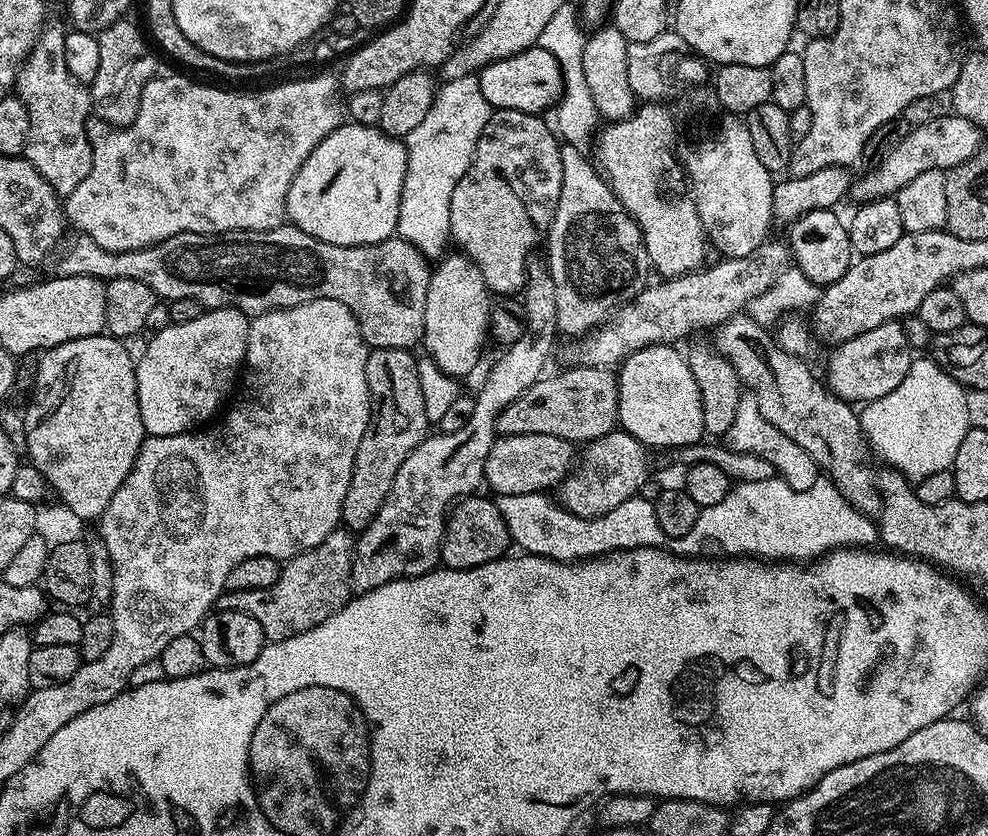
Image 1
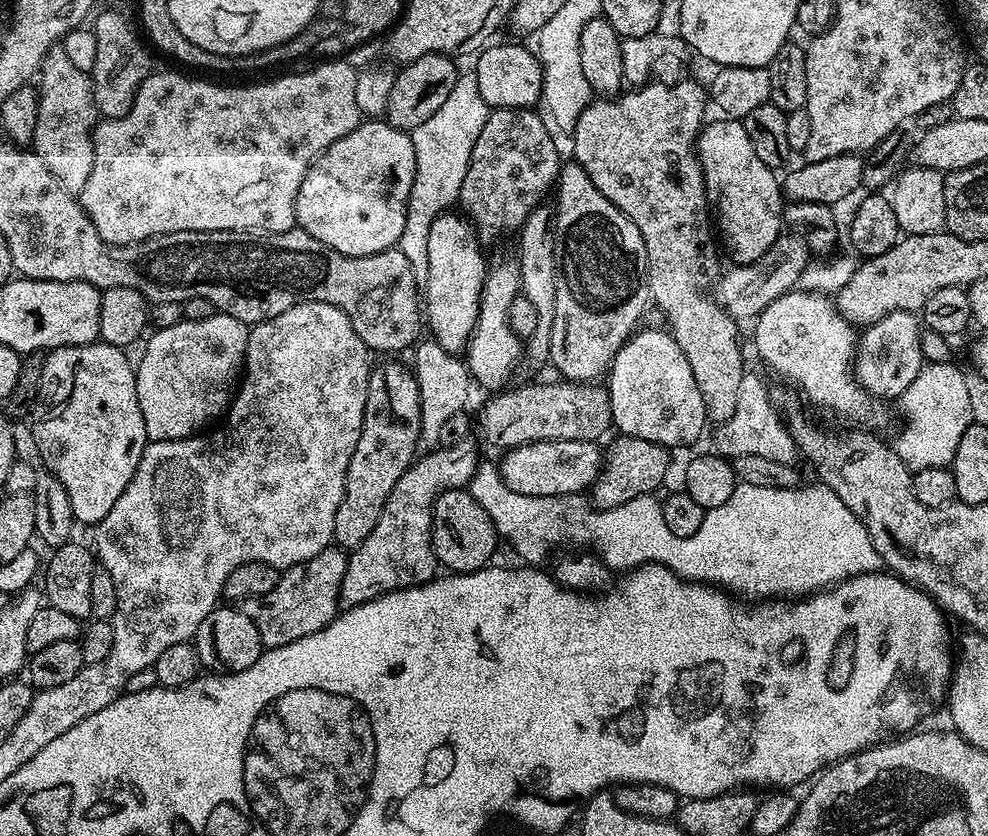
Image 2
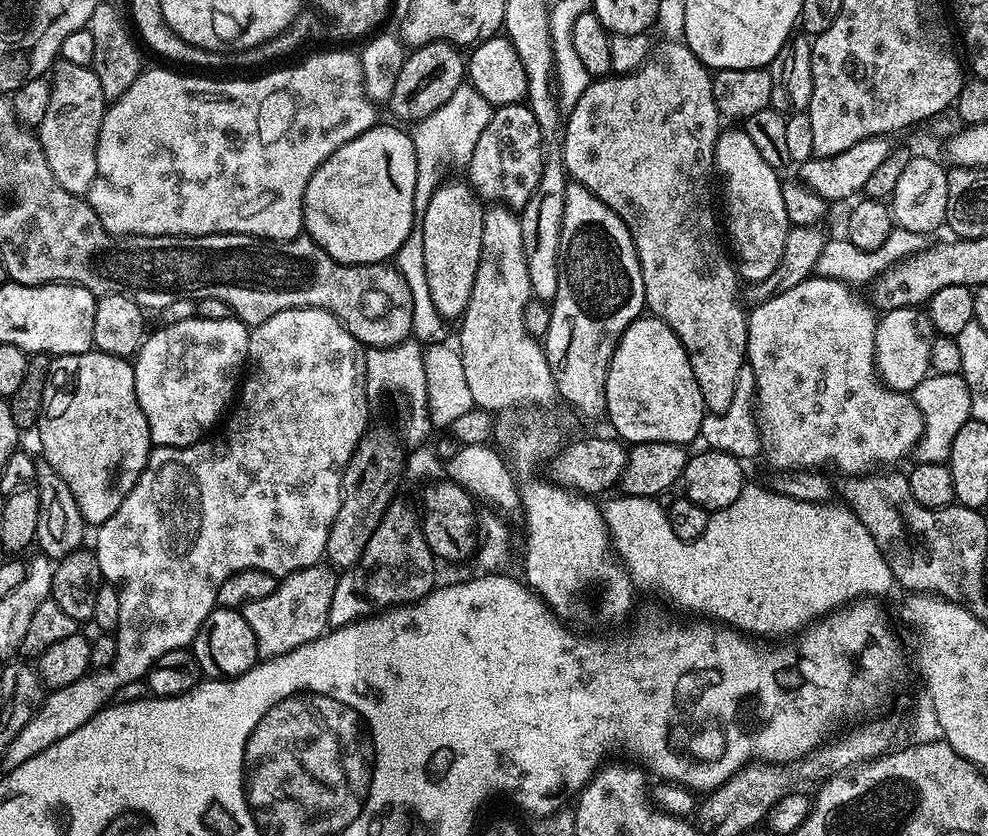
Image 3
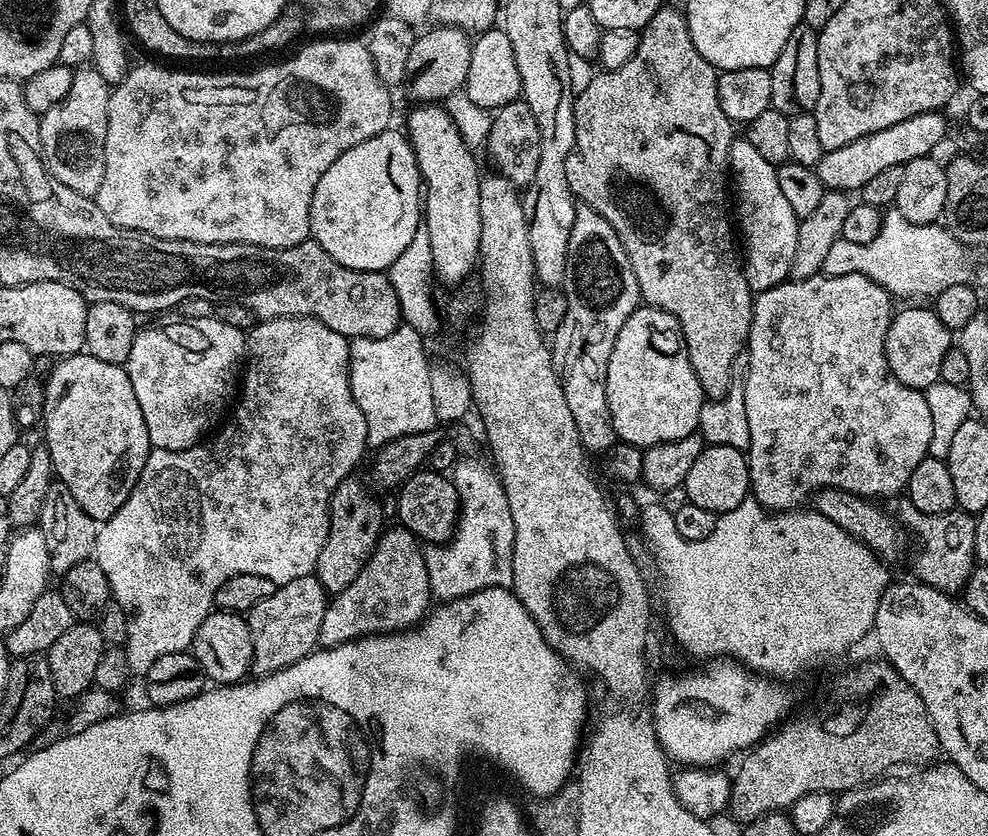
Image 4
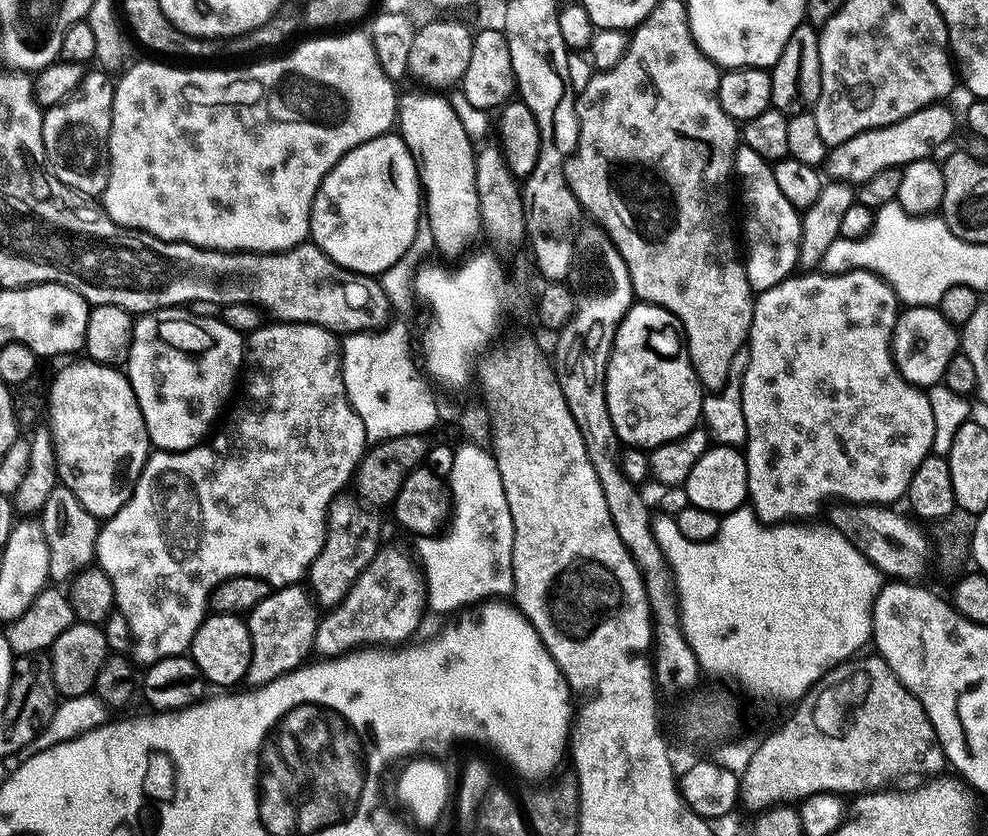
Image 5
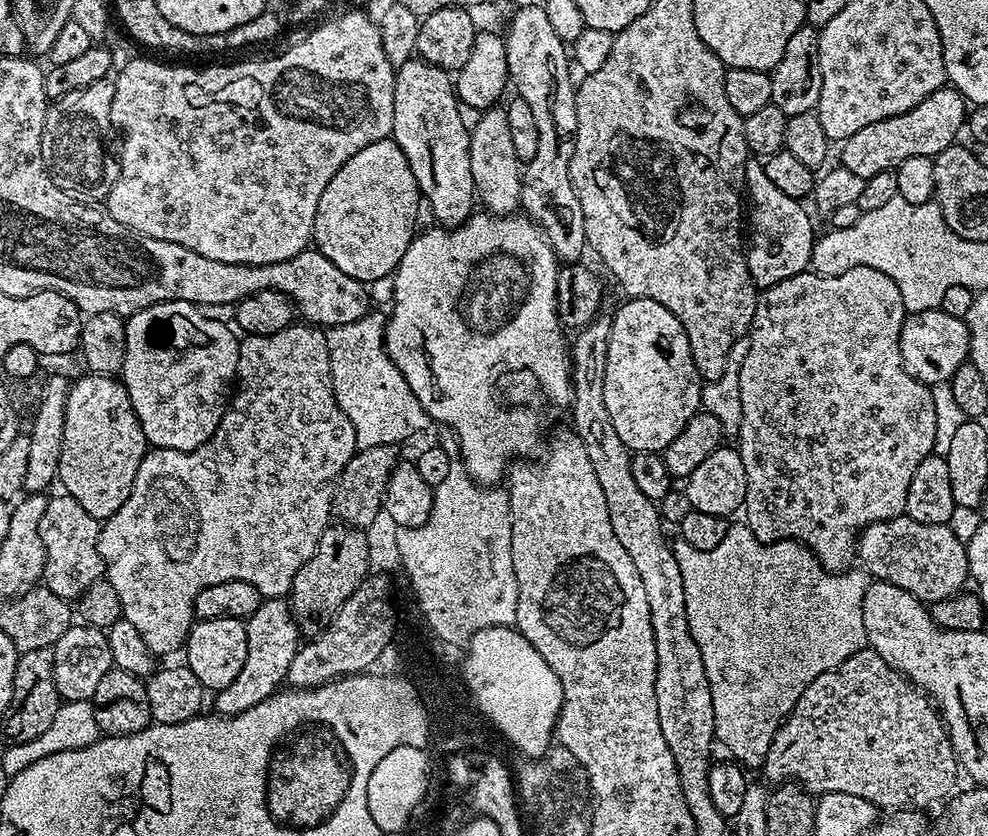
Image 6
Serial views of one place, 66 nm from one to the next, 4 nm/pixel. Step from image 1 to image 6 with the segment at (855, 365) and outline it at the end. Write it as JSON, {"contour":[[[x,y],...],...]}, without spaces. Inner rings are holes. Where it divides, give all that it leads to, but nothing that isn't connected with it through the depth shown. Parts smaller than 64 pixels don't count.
{"contour":[[[924,306],[905,315],[900,335],[902,366],[916,380],[926,385],[949,383],[958,366],[969,363],[970,330],[965,318],[954,318],[938,306]]]}

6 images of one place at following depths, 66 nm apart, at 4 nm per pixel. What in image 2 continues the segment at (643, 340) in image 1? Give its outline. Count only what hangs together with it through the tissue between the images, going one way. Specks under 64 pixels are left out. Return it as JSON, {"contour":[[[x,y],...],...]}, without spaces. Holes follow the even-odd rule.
{"contour":[[[782,234],[774,242],[774,246],[770,246],[770,250],[766,250],[766,254],[762,254],[762,258],[758,258],[755,264],[738,264],[729,267],[729,272],[727,269],[721,275],[714,288],[716,301],[724,306],[732,315],[733,320],[755,321],[761,310],[770,306],[770,302],[774,302],[774,298],[793,291],[798,283],[799,275],[802,274],[802,270],[806,270],[809,263],[808,247],[801,242],[799,236]]]}

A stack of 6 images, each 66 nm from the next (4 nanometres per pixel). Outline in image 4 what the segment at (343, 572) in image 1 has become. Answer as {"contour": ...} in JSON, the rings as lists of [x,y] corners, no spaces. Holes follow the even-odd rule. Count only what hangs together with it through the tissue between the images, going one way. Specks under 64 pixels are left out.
{"contour":[[[313,574],[279,585],[273,596],[250,609],[246,619],[254,646],[251,675],[256,678],[268,676],[310,655],[320,644],[322,614],[326,614],[329,599],[324,587]]]}

